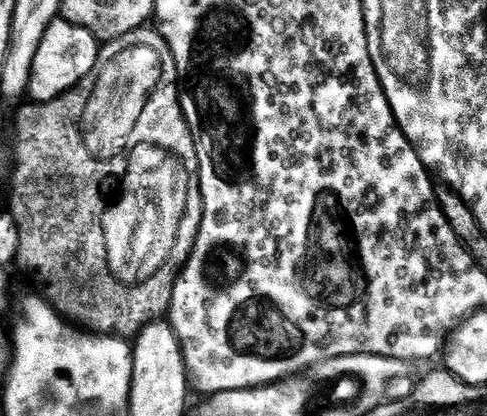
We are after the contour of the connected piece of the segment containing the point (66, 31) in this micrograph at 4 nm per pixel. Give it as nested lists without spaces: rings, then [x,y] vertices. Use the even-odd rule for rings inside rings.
[[[57,17],[46,29],[38,51],[35,53],[33,71],[30,73],[28,98],[34,103],[60,99],[67,91],[84,84],[95,69],[99,40],[86,27],[76,27],[64,17]]]

